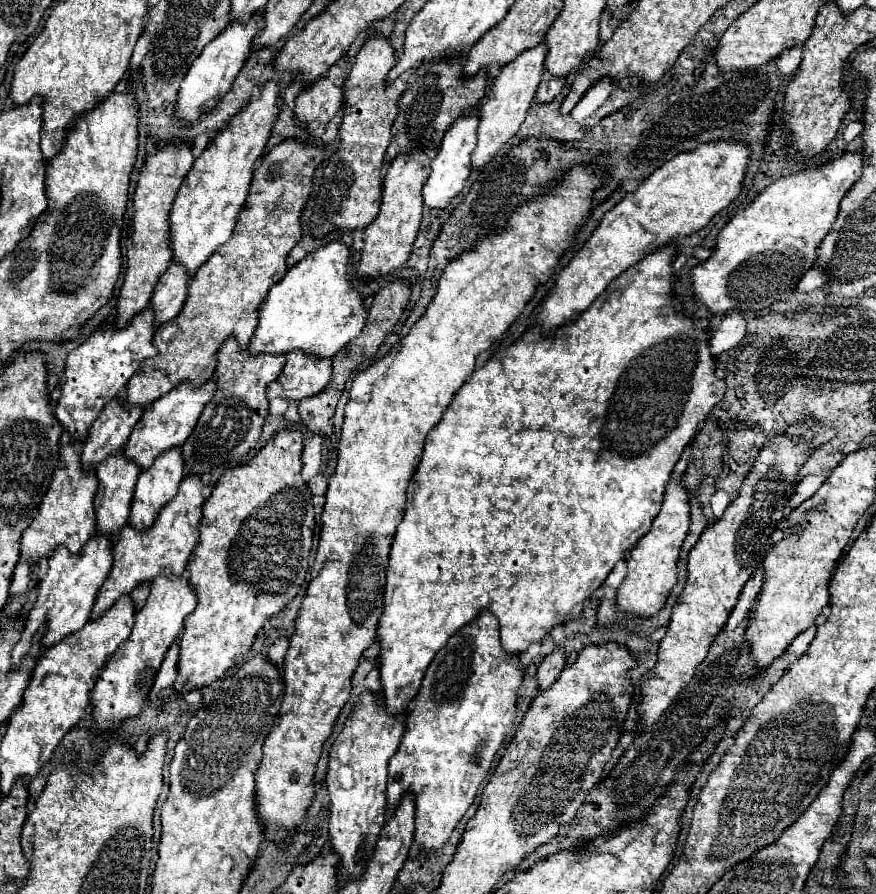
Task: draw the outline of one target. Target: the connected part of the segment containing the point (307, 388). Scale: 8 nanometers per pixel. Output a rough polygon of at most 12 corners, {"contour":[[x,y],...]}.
{"contour":[[286,354],[268,398],[302,400],[330,382],[332,360]]}

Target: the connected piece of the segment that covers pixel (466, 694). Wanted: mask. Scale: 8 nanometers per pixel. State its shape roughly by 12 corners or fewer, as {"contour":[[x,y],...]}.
{"contour":[[480,612],[430,662],[388,762],[442,848],[516,720],[524,680]]}

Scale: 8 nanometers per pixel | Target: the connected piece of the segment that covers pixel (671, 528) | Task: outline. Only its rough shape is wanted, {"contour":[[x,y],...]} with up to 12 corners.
{"contour":[[672,478],[626,560],[618,610],[652,616],[678,582],[690,494]]}

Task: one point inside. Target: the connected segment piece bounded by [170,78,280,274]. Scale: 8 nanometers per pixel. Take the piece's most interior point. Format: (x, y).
(204, 214)

